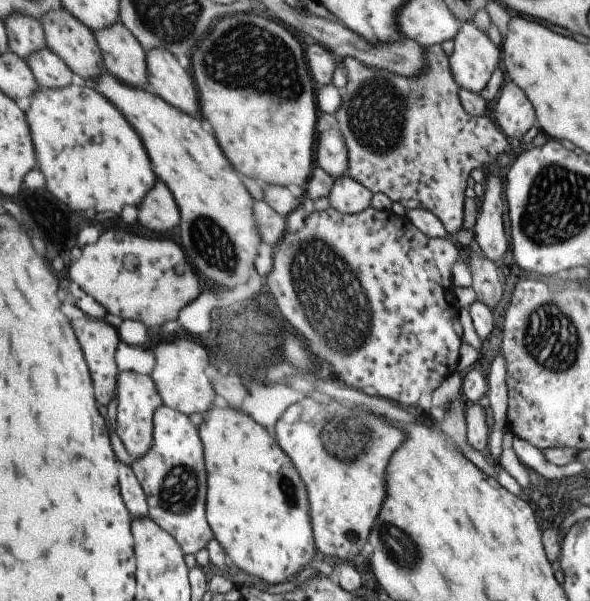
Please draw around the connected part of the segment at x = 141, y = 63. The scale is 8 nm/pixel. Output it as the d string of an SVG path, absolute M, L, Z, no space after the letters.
M122 20L105 29L94 31L102 54L105 57L105 68L126 84L133 87L150 87L148 66L145 47L134 36L134 33L124 24Z

